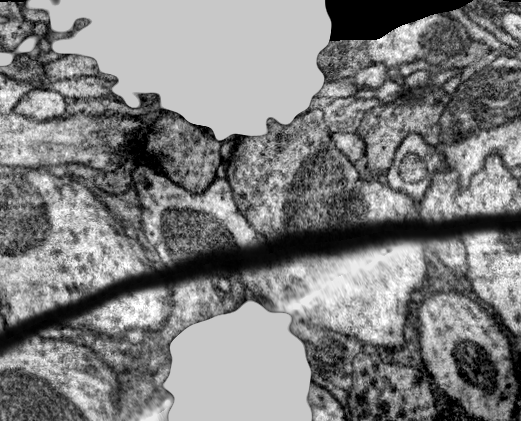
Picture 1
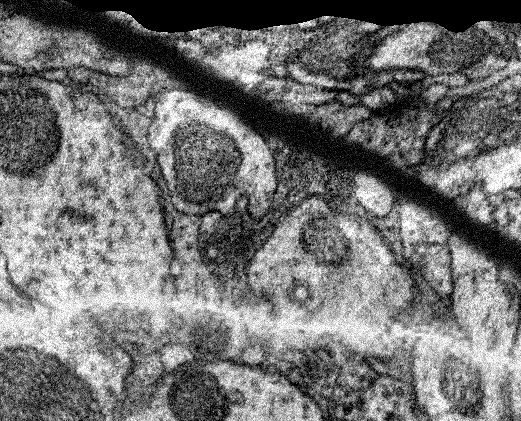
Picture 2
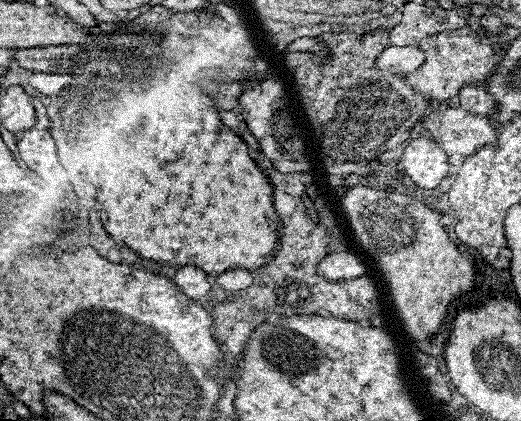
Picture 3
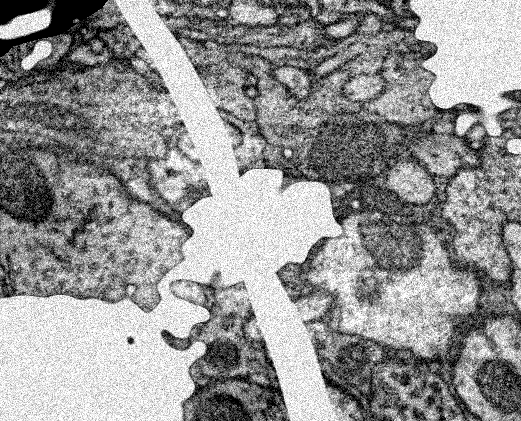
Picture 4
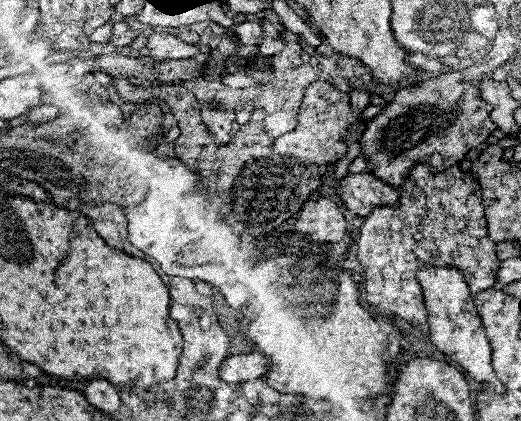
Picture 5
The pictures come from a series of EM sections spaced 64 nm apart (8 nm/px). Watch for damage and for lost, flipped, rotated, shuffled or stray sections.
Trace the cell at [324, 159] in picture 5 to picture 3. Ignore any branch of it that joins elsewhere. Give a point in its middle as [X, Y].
[463, 56]

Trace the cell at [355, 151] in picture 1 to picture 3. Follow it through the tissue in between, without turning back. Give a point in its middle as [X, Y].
[398, 59]

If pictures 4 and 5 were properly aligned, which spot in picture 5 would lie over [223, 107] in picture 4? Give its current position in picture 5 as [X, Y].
[145, 147]

